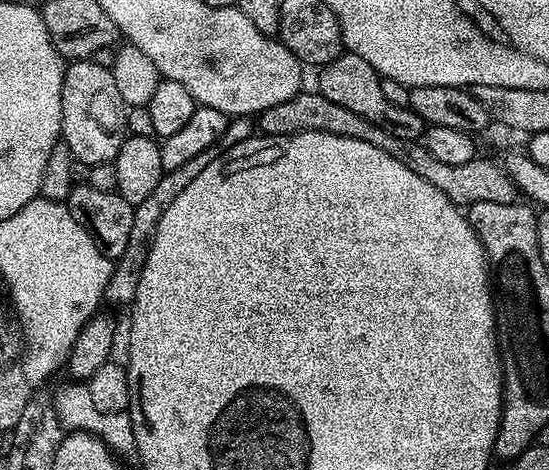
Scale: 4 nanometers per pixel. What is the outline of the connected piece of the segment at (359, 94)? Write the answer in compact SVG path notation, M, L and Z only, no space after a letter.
M350 53L341 54L318 68L317 75L317 90L320 95L329 97L329 101L350 109L357 113L357 117L365 117L365 121L377 125L377 129L385 129L385 133L393 133L393 137L401 137L408 141L422 140L425 130L423 119L417 117L417 113L413 113L410 107L393 105L385 97L384 90L381 89L381 77L373 69L373 65L365 61L365 57L357 57Z

